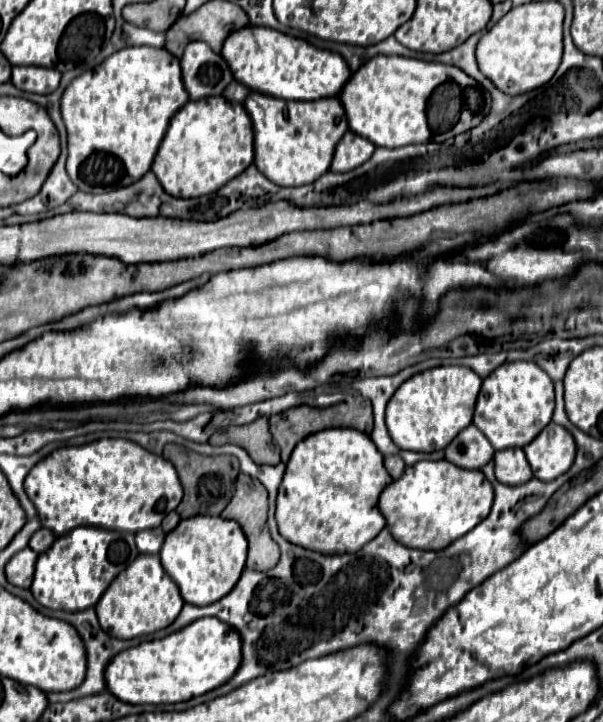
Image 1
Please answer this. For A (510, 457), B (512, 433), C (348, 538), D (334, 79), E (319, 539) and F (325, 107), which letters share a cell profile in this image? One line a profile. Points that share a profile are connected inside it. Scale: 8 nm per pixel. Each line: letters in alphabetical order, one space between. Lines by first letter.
A
B
C E
D
F

